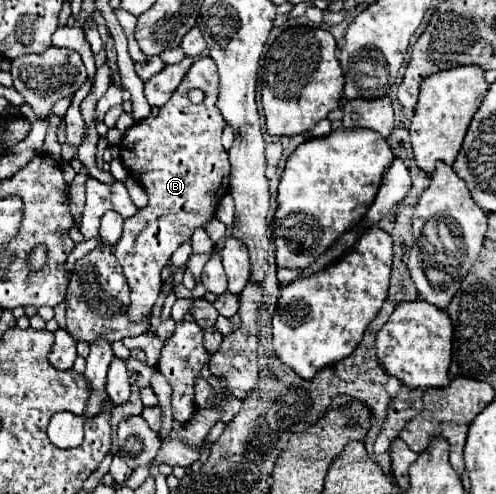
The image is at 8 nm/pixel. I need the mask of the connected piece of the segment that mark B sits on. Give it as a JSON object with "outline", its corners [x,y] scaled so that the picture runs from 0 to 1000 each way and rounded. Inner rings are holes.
{"outline":[[[401,115],[373,160],[365,164],[361,180],[349,188],[349,196],[337,204],[333,217],[308,237],[296,237],[280,249],[272,249],[264,261],[256,261],[256,273],[240,289],[244,306],[244,326],[256,342],[256,350],[288,374],[288,383],[300,395],[300,415],[280,423],[280,431],[268,443],[252,447],[248,460],[248,480],[232,496],[228,512],[248,540],[248,553],[260,569],[260,589],[264,589],[264,613],[260,613],[260,646],[288,646],[292,638],[304,634],[321,589],[325,589],[325,545],[341,532],[349,508],[385,484],[389,468],[397,460],[409,460],[429,435],[442,403],[458,391],[462,374],[462,314],[446,294],[446,269],[454,261],[454,241],[442,229],[438,217],[438,180],[442,180],[442,156],[438,156],[438,136],[425,115]],[[381,180],[409,180],[413,184],[413,204],[401,213],[389,213],[377,196]]]}

